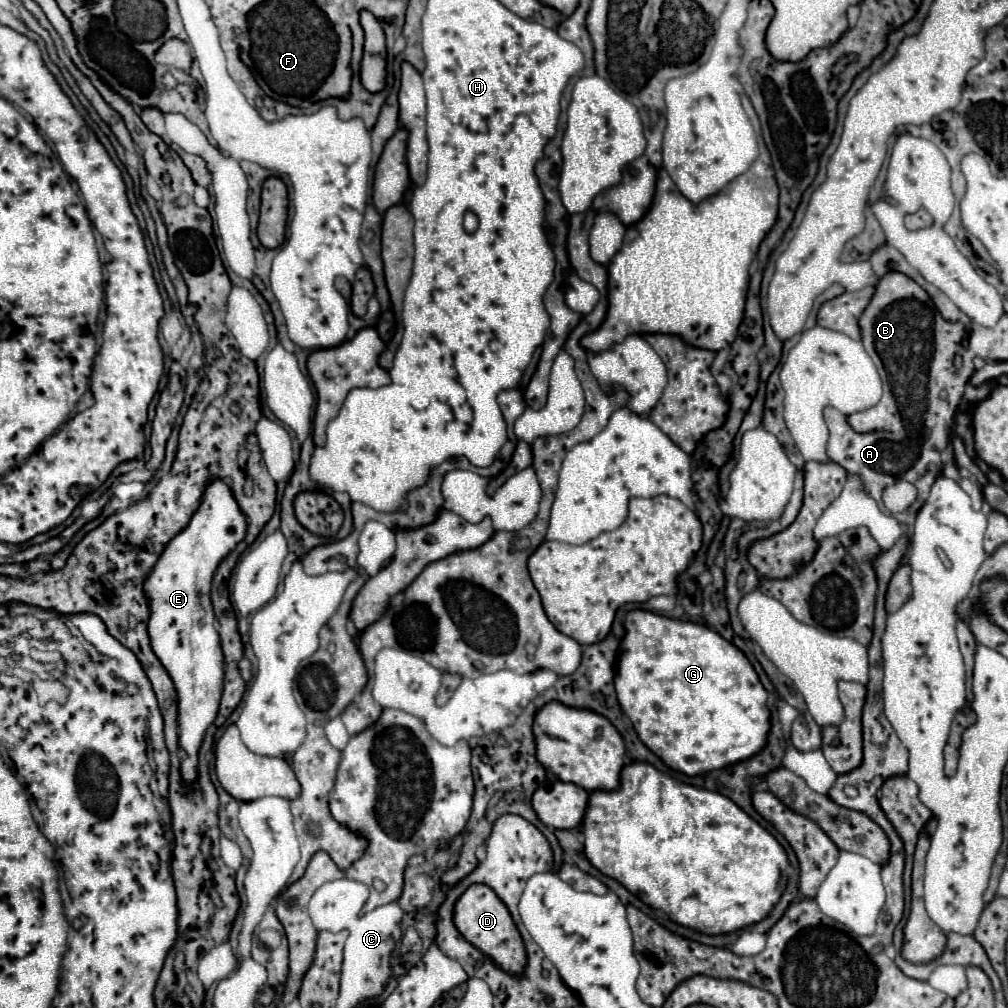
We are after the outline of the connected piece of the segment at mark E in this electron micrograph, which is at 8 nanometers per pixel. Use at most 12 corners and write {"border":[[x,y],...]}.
{"border":[[223,480],[145,580],[151,646],[179,694],[185,782],[217,716],[209,588],[247,520]]}

